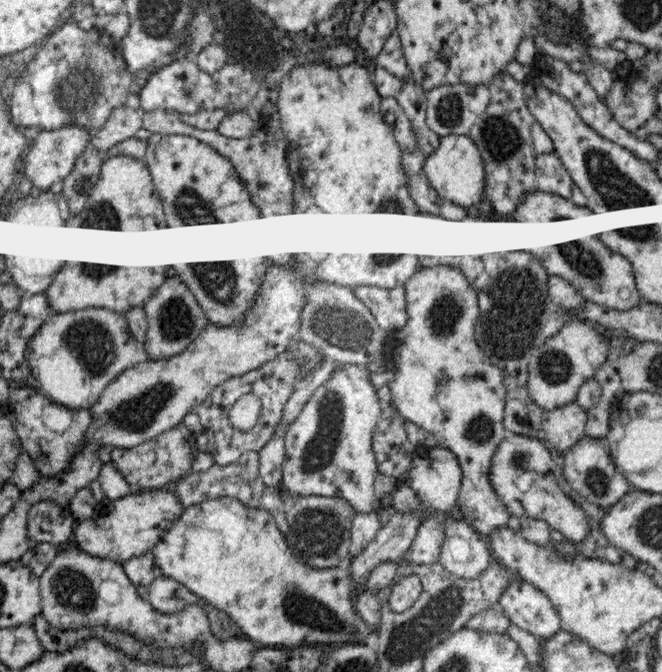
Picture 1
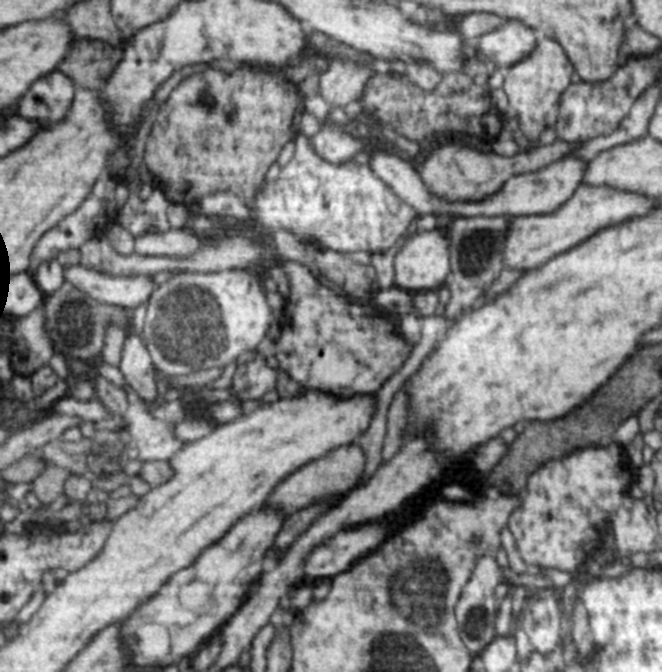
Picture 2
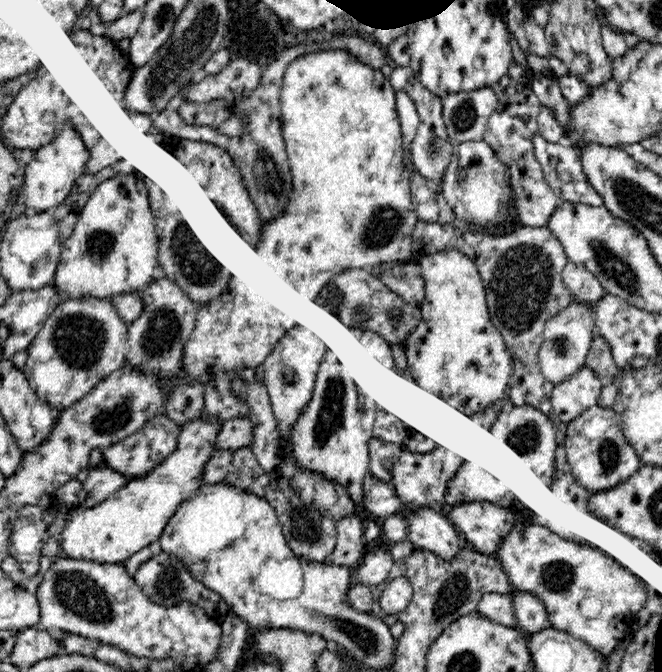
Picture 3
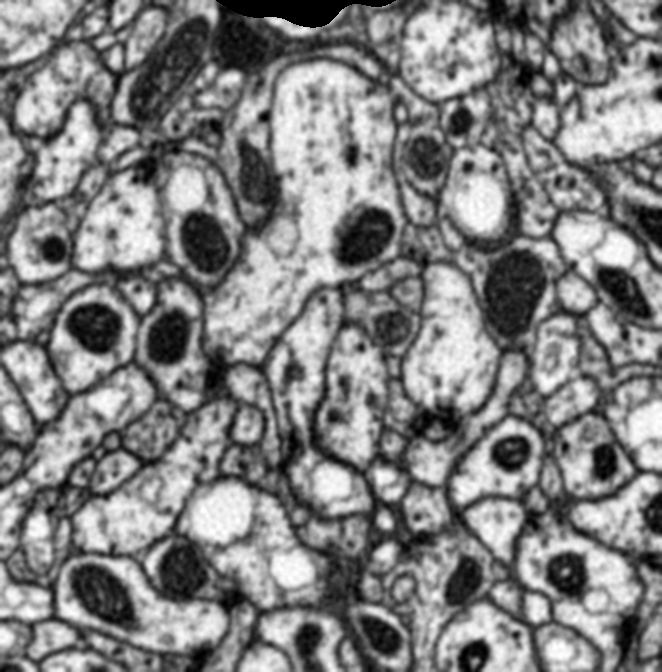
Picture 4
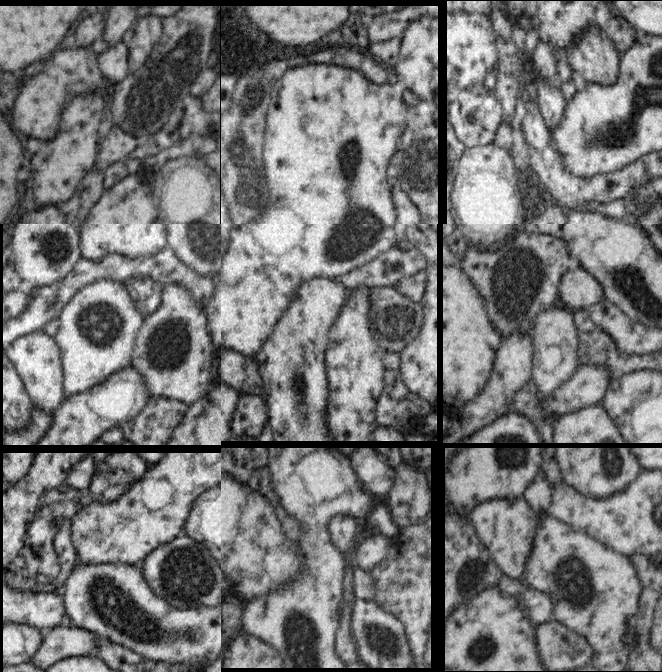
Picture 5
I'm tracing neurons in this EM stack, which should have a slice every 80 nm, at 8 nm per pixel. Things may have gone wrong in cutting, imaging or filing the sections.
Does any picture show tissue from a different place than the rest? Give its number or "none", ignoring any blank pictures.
2

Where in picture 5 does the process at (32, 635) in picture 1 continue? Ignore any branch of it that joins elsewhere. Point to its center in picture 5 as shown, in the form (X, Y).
(65, 641)

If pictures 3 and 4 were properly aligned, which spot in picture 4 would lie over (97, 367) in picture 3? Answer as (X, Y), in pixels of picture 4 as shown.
(110, 352)

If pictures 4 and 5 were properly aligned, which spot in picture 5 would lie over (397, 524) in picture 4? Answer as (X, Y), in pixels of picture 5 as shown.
(386, 520)

